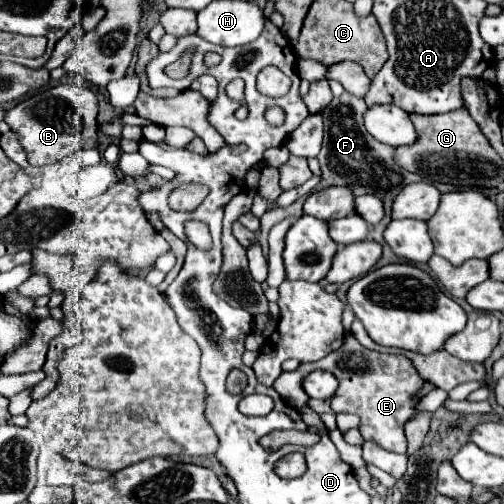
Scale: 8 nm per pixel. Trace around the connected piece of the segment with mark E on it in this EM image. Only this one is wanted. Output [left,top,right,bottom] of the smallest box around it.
[273,333,425,453]

